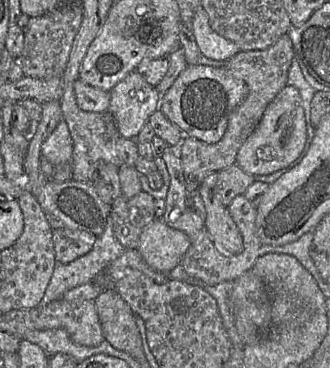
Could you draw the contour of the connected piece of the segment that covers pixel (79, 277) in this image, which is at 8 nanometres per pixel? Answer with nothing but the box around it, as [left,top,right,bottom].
[39,216,125,305]

